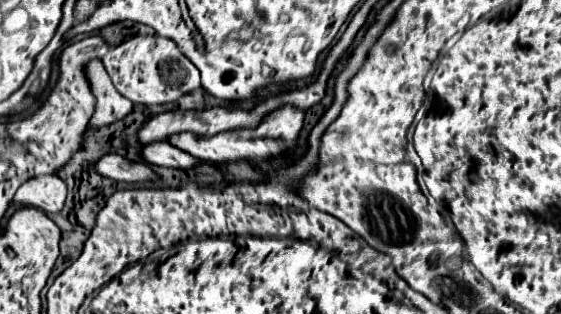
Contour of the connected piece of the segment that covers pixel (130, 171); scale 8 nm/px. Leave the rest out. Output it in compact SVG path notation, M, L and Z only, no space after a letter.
M122 155L100 157L100 161L96 163L96 173L100 173L102 177L108 177L108 179L126 181L126 183L156 179L156 173L146 163L134 163Z

